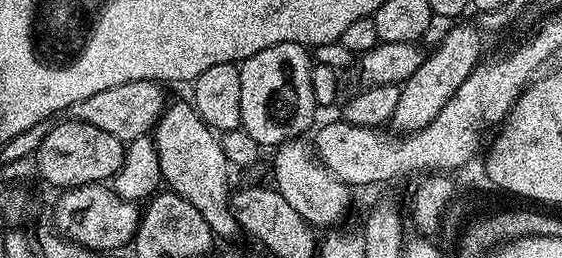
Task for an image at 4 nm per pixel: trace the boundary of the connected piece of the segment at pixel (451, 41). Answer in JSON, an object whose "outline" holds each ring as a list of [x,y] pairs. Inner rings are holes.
{"outline":[[[473,23],[458,24],[438,45],[434,53],[427,55],[421,62],[416,74],[408,78],[400,87],[400,102],[396,104],[396,114],[392,114],[389,127],[395,133],[405,134],[407,132],[419,132],[422,128],[448,106],[448,102],[464,86],[464,78],[472,74],[472,70],[483,59],[482,53],[483,33]]]}

